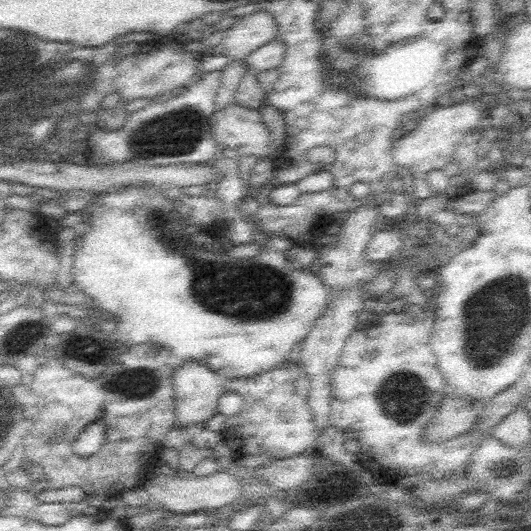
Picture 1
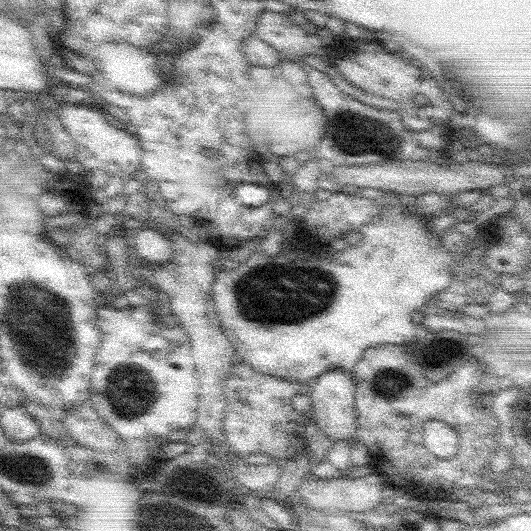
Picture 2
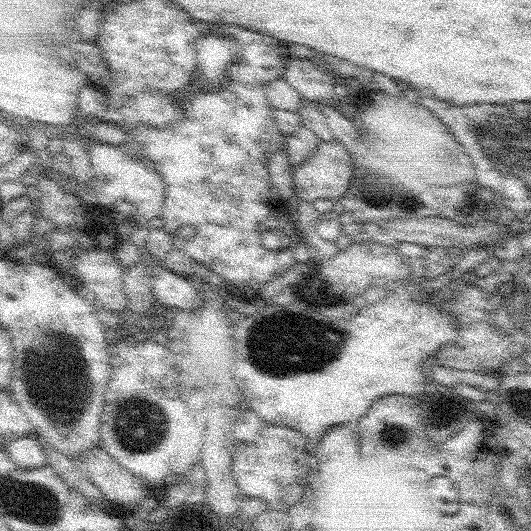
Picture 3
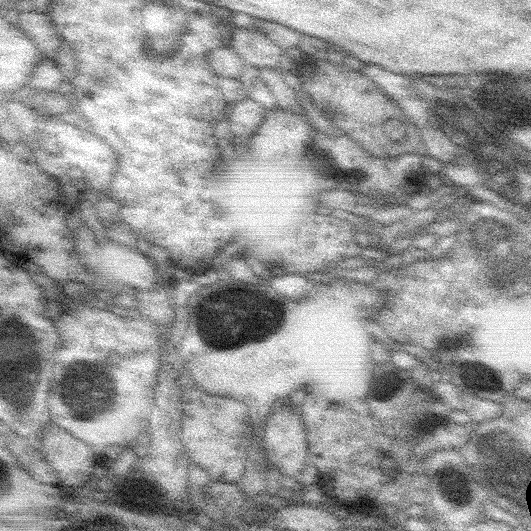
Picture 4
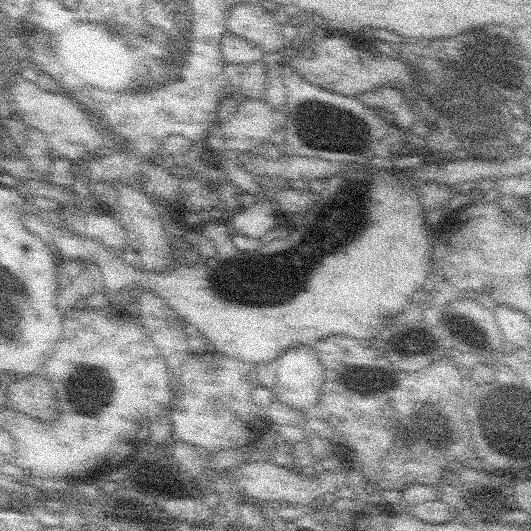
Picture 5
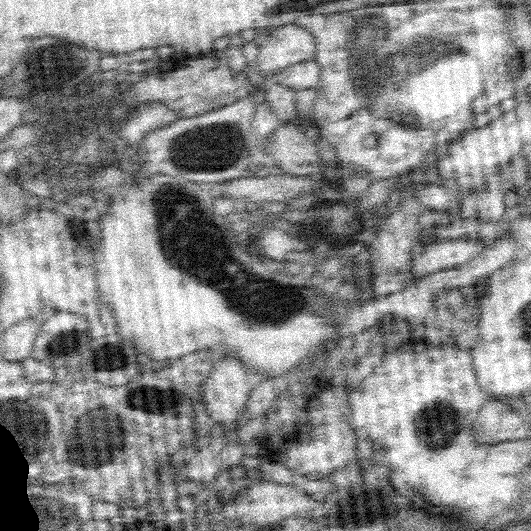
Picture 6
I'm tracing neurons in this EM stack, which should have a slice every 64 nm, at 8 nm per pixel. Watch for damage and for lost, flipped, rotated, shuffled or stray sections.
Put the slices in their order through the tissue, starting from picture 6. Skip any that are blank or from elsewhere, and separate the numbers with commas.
6, 5, 1, 2, 3, 4

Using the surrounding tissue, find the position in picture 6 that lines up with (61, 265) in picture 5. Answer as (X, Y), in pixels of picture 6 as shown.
(469, 296)

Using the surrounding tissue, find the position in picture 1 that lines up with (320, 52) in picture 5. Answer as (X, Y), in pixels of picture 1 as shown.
(182, 58)

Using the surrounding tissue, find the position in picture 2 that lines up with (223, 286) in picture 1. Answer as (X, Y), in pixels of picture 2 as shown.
(307, 286)

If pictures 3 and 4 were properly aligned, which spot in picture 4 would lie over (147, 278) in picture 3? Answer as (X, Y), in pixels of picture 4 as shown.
(93, 248)

